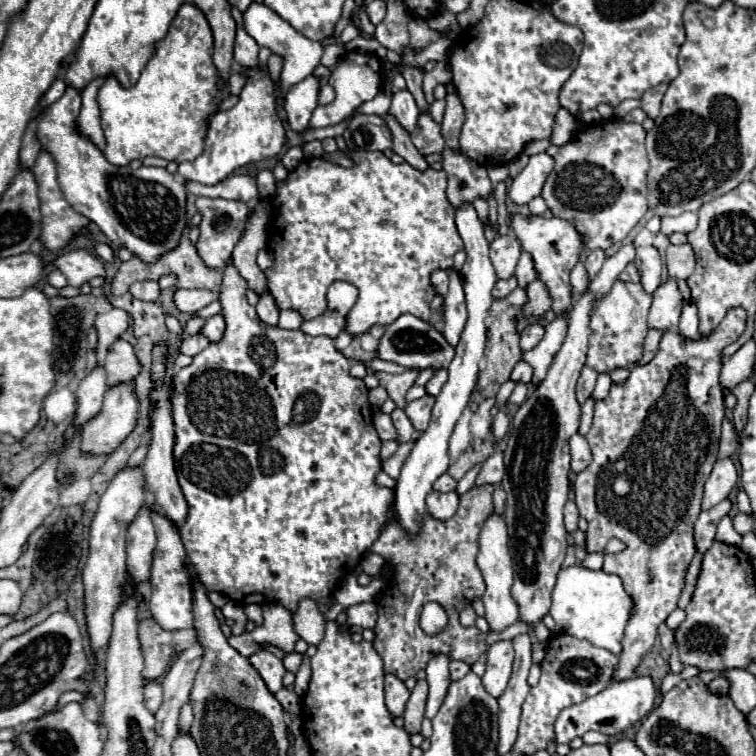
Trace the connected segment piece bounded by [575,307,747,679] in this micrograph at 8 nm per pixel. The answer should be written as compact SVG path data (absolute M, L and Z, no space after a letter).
M741 307L729 309L719 327L709 337L697 341L687 341L675 329L665 331L657 355L647 365L635 365L627 381L613 383L609 395L595 403L593 425L587 433L593 461L575 479L575 503L581 517L585 517L589 523L589 529L585 531L589 553L603 553L611 537L617 537L627 545L623 553L605 553L603 563L605 573L613 573L623 579L623 585L635 603L631 621L625 629L623 651L619 655L615 679L629 679L633 675L641 657L651 649L657 637L657 627L671 611L677 609L679 595L685 587L687 567L697 553L693 523L701 511L703 483L711 475L717 459L721 421L725 417L723 389L719 385L721 349L739 339L745 329L745 319L747 313Z

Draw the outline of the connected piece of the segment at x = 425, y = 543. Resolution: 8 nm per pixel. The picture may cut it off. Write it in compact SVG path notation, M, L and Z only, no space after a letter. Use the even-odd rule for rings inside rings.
M479 485L461 495L457 513L449 521L437 521L425 515L417 535L409 535L399 521L393 521L383 529L371 551L381 555L393 571L393 581L379 599L379 621L375 627L373 647L383 659L385 673L399 677L401 681L415 677L419 669L427 667L427 661L437 653L449 653L451 659L473 665L477 657L487 651L485 633L477 627L463 627L459 623L459 611L485 591L485 581L477 567L479 533L487 517L493 515L493 485ZM425 603L439 603L449 617L447 627L437 635L427 635L419 627L419 615Z

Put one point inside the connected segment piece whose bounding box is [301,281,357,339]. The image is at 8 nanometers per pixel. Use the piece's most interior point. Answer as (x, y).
(341, 296)

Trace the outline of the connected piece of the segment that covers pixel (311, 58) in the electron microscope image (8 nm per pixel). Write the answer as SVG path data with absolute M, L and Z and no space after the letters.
M251 3L251 7L245 11L243 19L245 19L245 21L243 21L245 31L257 41L259 47L267 47L267 49L271 49L275 55L283 57L281 87L287 85L287 87L283 87L285 91L287 91L291 85L295 85L295 83L303 81L305 77L309 77L309 75L313 73L313 69L319 65L321 55L323 55L323 45L317 43L317 41L311 41L311 39L303 37L301 33L297 33L285 19L277 17L277 13L273 13L273 9L269 9L267 5L263 5L263 3Z

